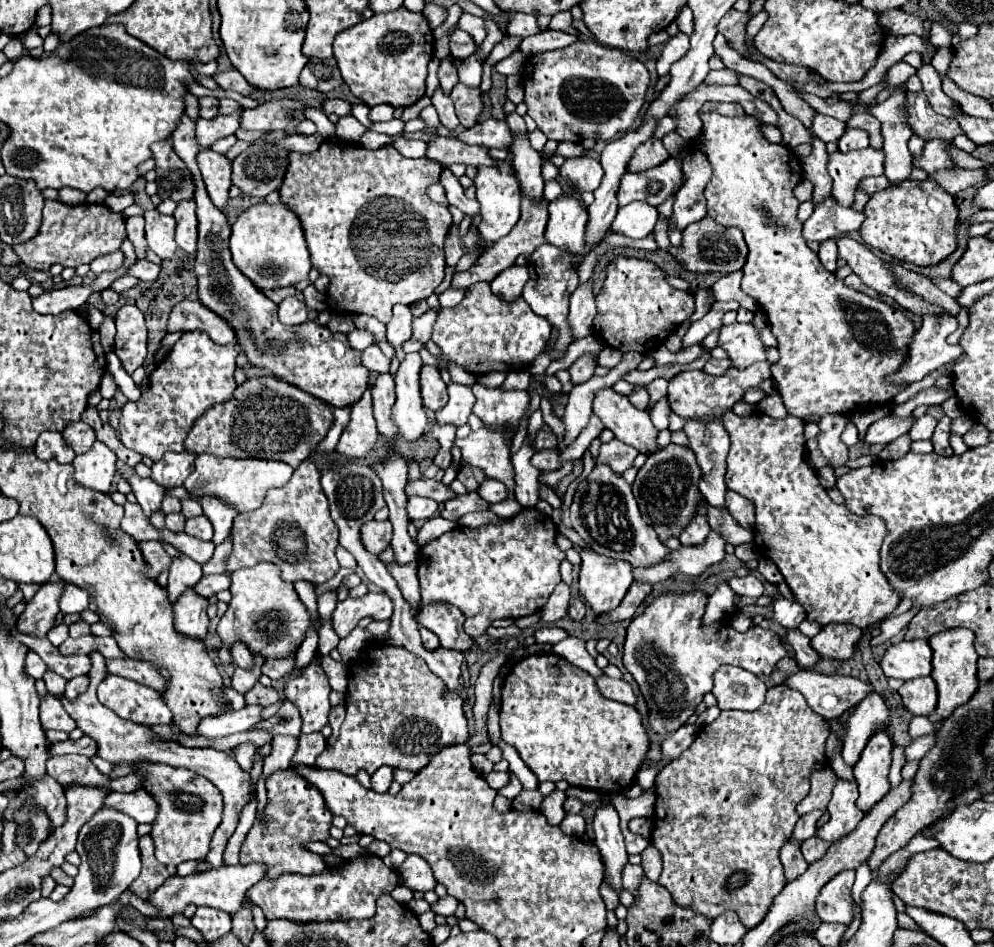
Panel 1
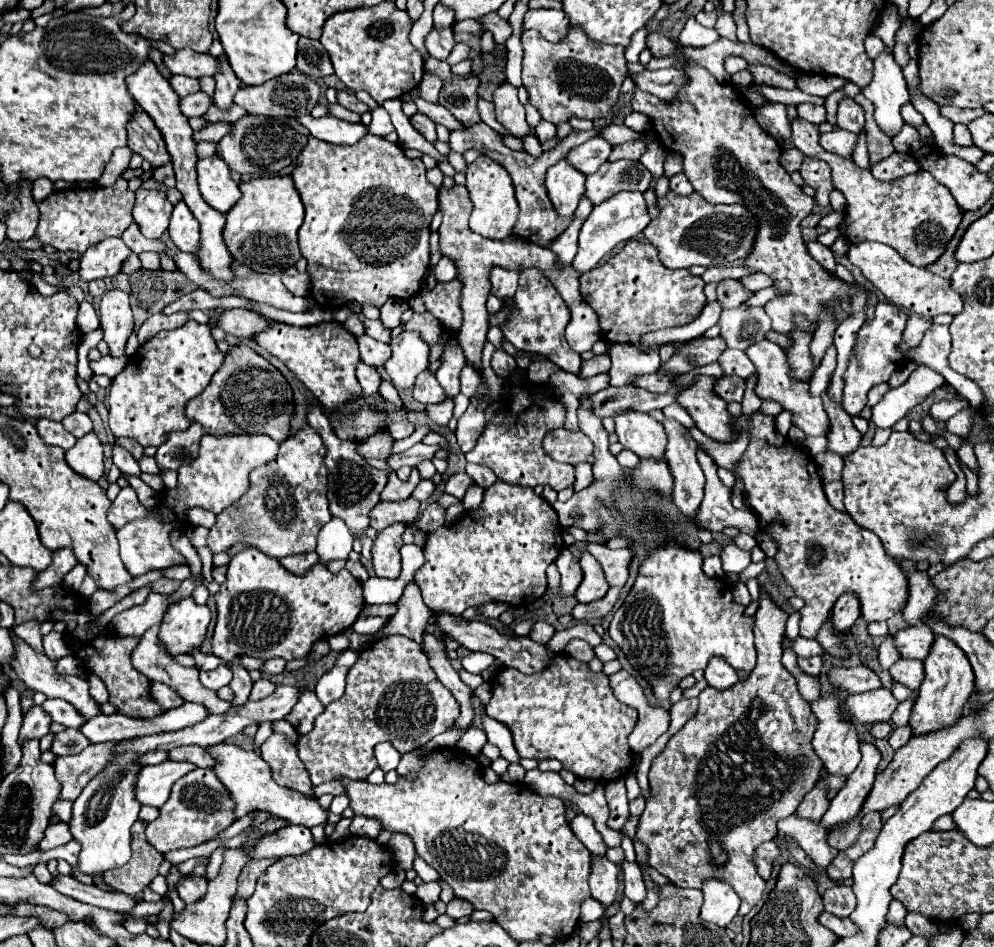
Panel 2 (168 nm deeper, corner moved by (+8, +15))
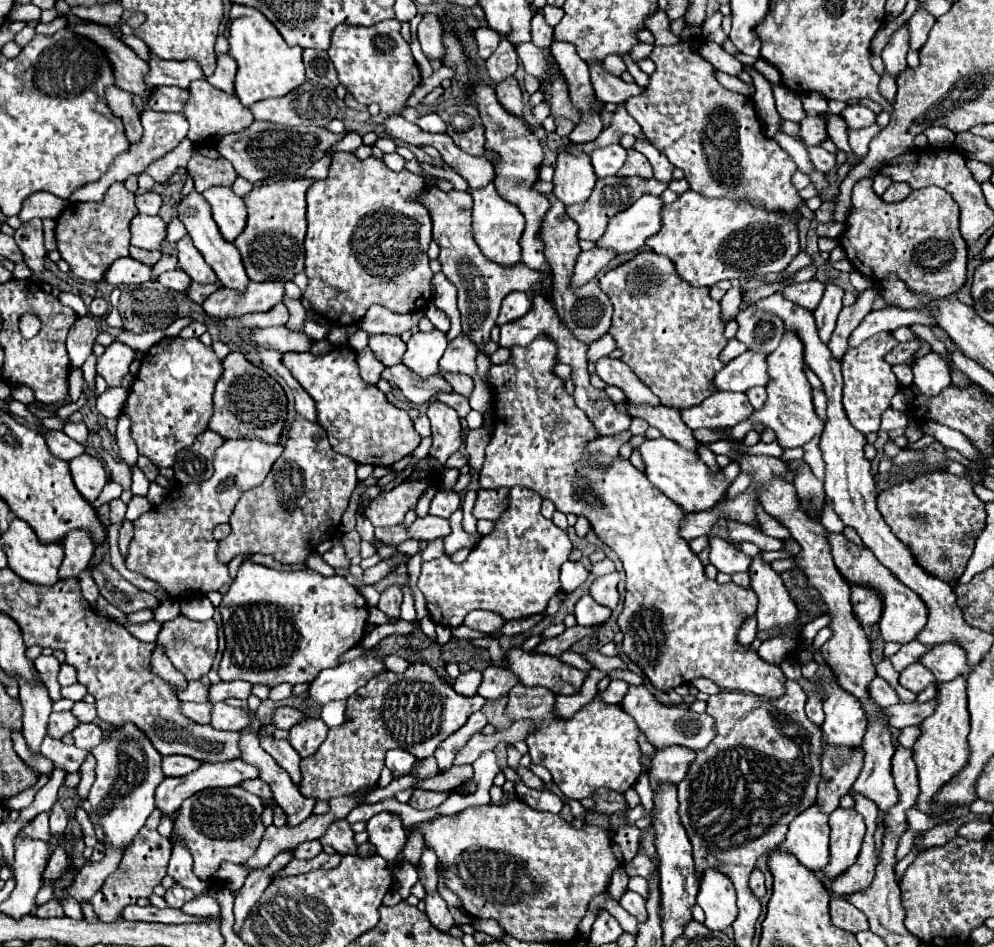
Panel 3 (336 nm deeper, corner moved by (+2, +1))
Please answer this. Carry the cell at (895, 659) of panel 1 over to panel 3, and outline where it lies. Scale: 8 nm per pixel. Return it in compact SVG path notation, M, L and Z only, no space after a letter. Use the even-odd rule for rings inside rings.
M937 644L931 654L919 660L925 664L937 682L949 682L957 676L967 676L971 672L967 664L967 652L959 644Z

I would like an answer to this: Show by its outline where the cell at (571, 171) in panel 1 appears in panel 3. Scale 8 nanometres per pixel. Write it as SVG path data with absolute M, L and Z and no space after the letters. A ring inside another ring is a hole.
M609 144L609 146L605 146L605 148L593 150L593 152L591 152L591 164L593 164L593 168L595 168L595 174L597 174L599 178L617 174L617 170L623 166L625 154L627 154L625 148L619 146L619 144Z

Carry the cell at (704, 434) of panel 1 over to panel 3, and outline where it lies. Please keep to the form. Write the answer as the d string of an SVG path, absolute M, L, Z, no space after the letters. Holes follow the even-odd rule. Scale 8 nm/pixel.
M613 572L613 574L607 574L607 576L601 576L597 578L591 588L589 588L589 594L595 602L615 610L617 602L619 602L619 592L617 592L617 582L619 582L619 574Z

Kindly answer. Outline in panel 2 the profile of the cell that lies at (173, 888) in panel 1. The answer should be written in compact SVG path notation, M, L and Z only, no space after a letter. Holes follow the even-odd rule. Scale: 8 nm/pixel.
M289 824L287 828L281 828L265 838L261 838L253 848L251 848L251 860L261 860L261 858L283 858L283 856L299 856L315 848L317 842L313 840L313 834L309 828Z

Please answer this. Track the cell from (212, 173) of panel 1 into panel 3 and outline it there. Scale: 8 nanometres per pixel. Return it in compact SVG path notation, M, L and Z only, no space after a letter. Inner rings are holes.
M215 186L215 190L205 190L203 196L211 204L213 220L217 222L221 236L227 242L233 242L247 224L247 206L243 198L235 196L231 188L223 186Z

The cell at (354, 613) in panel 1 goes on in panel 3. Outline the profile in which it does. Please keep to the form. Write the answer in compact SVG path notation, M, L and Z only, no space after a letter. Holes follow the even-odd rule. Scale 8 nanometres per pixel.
M245 560L229 588L223 596L219 612L223 616L223 628L227 638L227 648L219 664L219 676L223 682L245 680L249 684L265 684L269 688L289 682L305 684L313 682L317 674L325 668L339 666L341 654L357 646L363 640L367 626L367 604L357 588L347 584L341 576L323 576L315 570L303 572L277 572Z

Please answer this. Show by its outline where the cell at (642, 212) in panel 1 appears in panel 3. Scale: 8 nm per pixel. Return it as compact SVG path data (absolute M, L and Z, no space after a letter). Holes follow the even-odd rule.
M641 196L629 210L617 214L617 218L609 222L607 232L597 244L615 248L617 254L639 250L645 240L661 228L663 206L665 202L661 200L661 196Z

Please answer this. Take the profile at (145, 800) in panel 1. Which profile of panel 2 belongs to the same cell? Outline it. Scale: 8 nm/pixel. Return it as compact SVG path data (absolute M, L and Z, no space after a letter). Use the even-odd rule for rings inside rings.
M165 760L159 766L147 766L139 770L137 782L135 782L135 798L141 806L155 806L161 808L171 792L171 784L179 780L183 774L187 774L191 768L195 768L189 762L173 762Z

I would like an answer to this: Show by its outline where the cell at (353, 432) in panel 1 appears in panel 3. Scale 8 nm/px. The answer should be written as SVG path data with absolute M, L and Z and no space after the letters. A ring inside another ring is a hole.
M363 348L357 352L357 362L361 368L361 376L365 378L365 382L369 384L377 384L377 380L381 378L381 372L385 370L385 364L381 364L375 354L371 352L371 348Z

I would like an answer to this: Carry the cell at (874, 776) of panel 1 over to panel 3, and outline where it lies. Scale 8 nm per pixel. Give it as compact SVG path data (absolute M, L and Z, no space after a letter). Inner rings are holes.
M837 808L829 816L831 828L831 852L829 862L821 868L825 878L835 880L847 868L851 868L859 856L863 836L865 836L865 822L863 816L855 810Z

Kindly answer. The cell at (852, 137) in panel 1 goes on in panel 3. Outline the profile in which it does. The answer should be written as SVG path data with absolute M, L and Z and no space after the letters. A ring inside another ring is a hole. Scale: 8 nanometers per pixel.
M855 104L855 106L847 106L843 112L841 112L843 120L847 122L847 128L851 130L857 130L857 128L867 128L871 124L875 124L875 112L867 106L861 106L861 104Z

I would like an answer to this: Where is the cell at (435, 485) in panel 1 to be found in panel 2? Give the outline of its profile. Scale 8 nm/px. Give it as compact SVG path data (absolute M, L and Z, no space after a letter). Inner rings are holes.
M465 472L453 474L453 476L449 476L447 482L445 482L445 492L451 494L451 496L457 496L459 500L463 500L463 494L465 494L467 486L471 486L471 484L473 484L473 480L471 480Z

